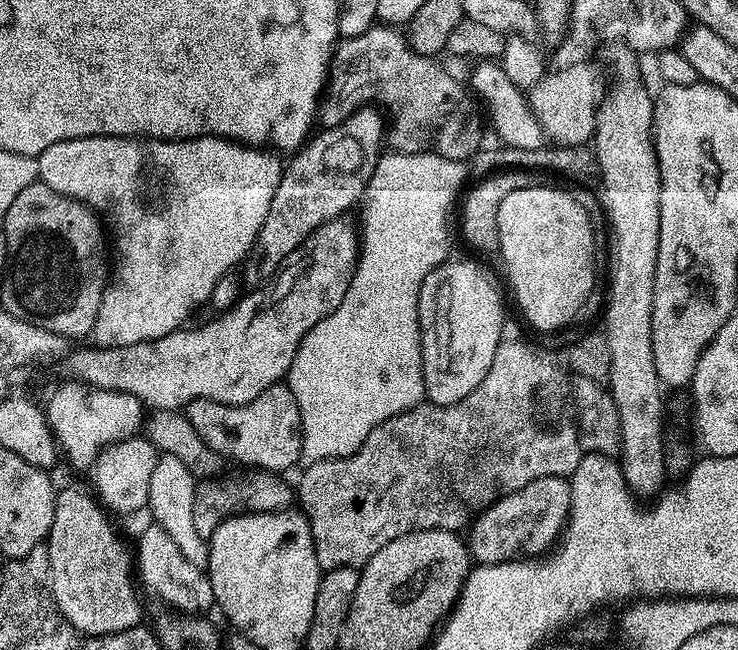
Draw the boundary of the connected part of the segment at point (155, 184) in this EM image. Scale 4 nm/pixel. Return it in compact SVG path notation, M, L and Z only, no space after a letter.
M87 136L77 140L54 142L54 146L46 146L38 157L40 162L39 183L50 186L63 196L81 200L93 212L106 221L110 233L110 244L116 247L114 263L110 268L110 279L104 286L102 306L98 306L98 318L94 322L91 335L96 336L95 343L101 348L114 346L130 346L147 340L157 340L166 334L177 331L189 323L188 315L195 308L207 305L212 298L214 285L222 274L233 271L243 265L248 252L254 246L258 234L262 230L262 222L266 222L266 210L270 210L270 202L274 202L274 190L278 190L280 176L284 173L284 164L272 150L260 146L249 146L234 140L223 140L221 136L196 136L193 140L154 140L151 138L129 138L127 136Z

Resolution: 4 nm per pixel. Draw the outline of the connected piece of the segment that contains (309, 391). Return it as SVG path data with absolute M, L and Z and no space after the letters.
M393 150L381 155L380 160L376 163L374 174L368 180L368 185L362 197L364 213L360 216L361 221L359 220L362 225L362 231L359 233L360 258L356 262L356 272L352 275L352 281L346 290L346 298L342 298L338 310L334 310L329 316L322 318L322 322L318 322L318 326L314 326L310 330L310 334L306 334L306 338L302 338L302 342L298 346L298 354L294 354L292 368L286 377L288 388L294 394L294 398L300 407L300 429L302 430L301 465L307 466L319 460L333 460L334 458L354 454L360 449L362 442L366 442L368 435L382 422L386 422L406 410L425 403L418 298L426 274L430 274L430 270L434 270L439 264L443 264L445 260L449 259L448 211L451 210L456 195L458 195L457 200L461 195L462 189L465 187L464 179L470 176L469 169L467 167L464 169L464 167L466 167L465 161L440 157L438 153L434 152L402 153Z

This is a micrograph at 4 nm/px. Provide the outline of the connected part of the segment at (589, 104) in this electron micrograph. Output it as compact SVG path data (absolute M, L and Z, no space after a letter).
M572 64L569 68L549 71L527 93L526 99L532 106L533 114L540 119L545 137L557 145L587 145L596 135L596 109L600 107L600 72L592 64Z

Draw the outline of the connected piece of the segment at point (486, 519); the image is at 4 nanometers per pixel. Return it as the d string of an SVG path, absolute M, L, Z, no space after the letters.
M547 476L522 486L522 490L518 490L514 494L504 496L501 500L495 500L471 521L472 533L466 536L471 559L477 565L505 564L508 560L536 558L547 553L557 543L569 517L568 511L572 505L572 489L573 485L565 477Z

